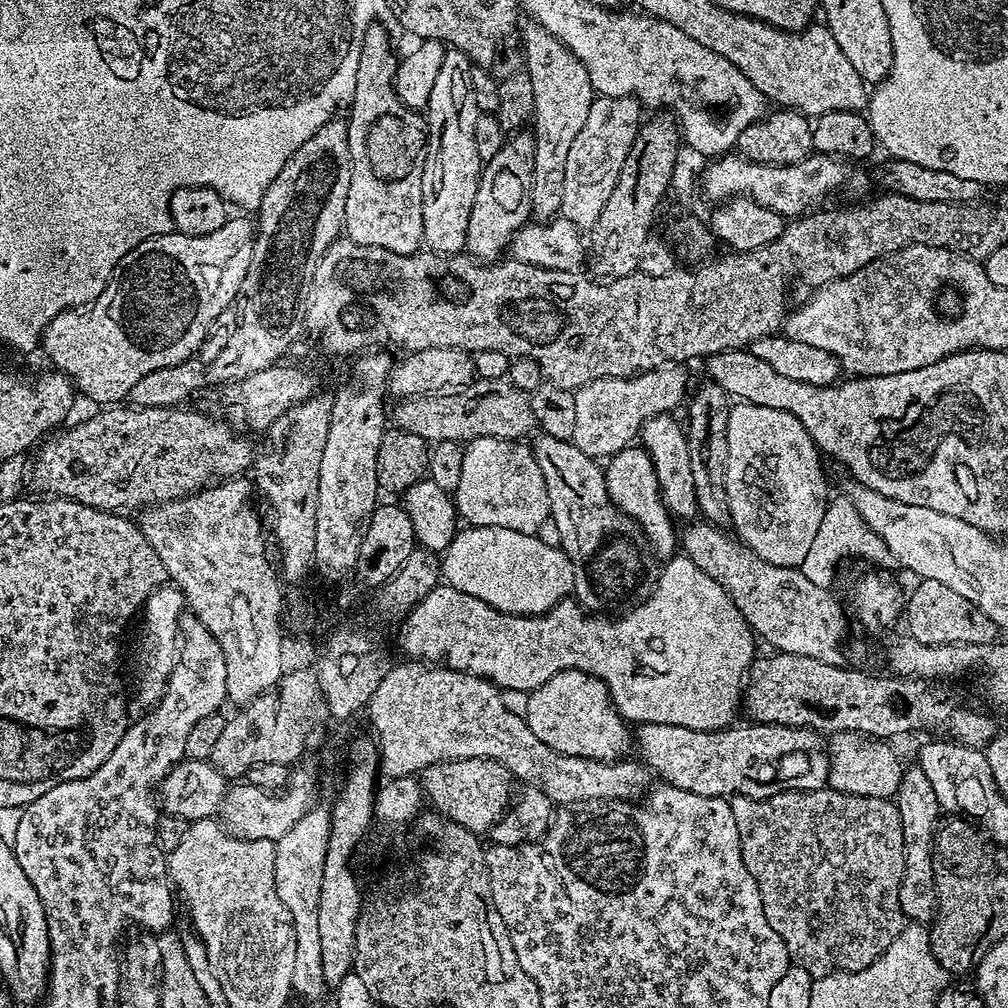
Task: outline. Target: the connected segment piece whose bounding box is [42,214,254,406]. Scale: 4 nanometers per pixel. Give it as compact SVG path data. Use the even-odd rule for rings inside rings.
M236 214L233 218L225 219L222 226L218 226L218 230L210 230L210 234L198 234L197 236L187 236L184 232L170 231L163 232L160 236L151 236L146 238L138 246L134 246L134 250L130 250L120 259L118 270L112 273L108 280L108 285L102 290L102 294L98 294L98 298L93 300L83 310L80 308L70 308L66 312L59 312L54 319L44 328L42 337L42 349L48 355L48 360L53 369L57 372L64 372L72 381L73 389L77 393L80 392L88 400L100 404L96 406L116 406L121 403L120 400L131 393L132 387L141 378L146 378L146 374L151 374L154 370L162 370L166 366L174 366L180 364L184 360L189 360L195 356L200 343L208 336L208 329L216 323L218 314L222 314L222 310L226 310L232 304L232 299L238 294L238 286L242 286L242 278L246 278L246 270L250 270L250 258L252 257L252 237L254 235L254 224L251 219L248 220L247 215Z

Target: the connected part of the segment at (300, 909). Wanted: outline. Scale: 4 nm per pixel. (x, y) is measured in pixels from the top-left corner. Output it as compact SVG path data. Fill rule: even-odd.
M314 807L302 814L302 818L274 842L274 886L294 926L292 991L304 1000L320 1000L326 993L322 974L321 935L318 931L318 894L322 894L322 866L326 866L331 821L332 814L327 807Z

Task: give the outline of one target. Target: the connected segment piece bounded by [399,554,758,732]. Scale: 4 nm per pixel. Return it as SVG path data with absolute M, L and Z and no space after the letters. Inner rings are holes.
M676 554L665 564L668 565L659 569L651 596L615 618L608 614L589 614L572 598L559 600L542 616L515 616L500 612L482 602L482 598L474 598L474 594L462 594L462 590L441 582L403 617L399 625L400 648L405 657L413 660L443 662L456 671L483 676L501 690L509 688L527 693L542 686L555 672L577 668L589 672L607 688L612 705L629 722L673 724L703 732L727 728L733 723L736 708L738 712L741 707L742 685L758 652L754 633L726 590L698 570L689 556Z

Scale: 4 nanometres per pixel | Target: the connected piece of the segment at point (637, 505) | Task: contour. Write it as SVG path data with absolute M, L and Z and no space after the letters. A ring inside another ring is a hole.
M629 446L623 448L607 461L604 468L604 481L610 498L625 514L636 520L652 547L657 557L668 558L678 548L678 528L675 528L674 517L665 506L660 495L658 474L654 468L654 462L648 453L640 446Z

